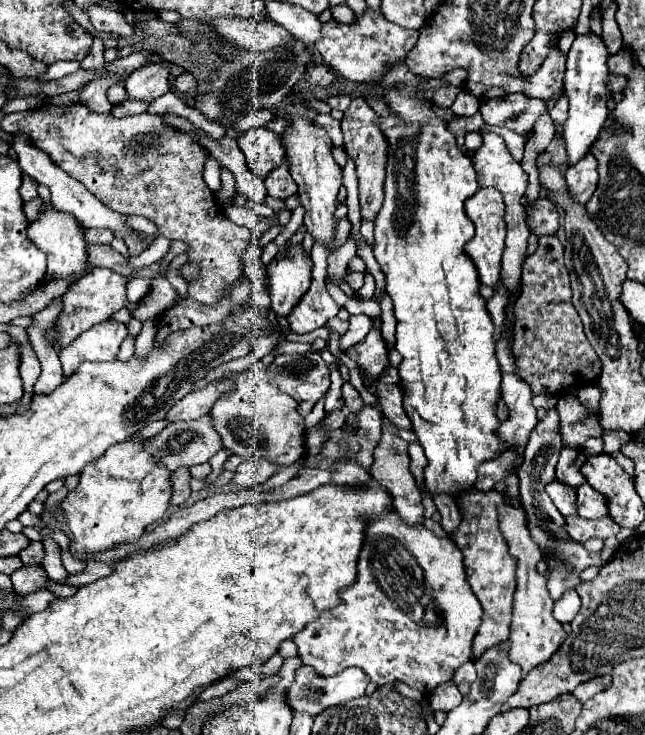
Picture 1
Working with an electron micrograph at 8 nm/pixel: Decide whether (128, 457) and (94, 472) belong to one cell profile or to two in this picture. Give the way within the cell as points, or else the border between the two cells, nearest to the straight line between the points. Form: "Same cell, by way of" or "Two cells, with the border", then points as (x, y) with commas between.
Same cell, by way of (107, 463), (98, 475)

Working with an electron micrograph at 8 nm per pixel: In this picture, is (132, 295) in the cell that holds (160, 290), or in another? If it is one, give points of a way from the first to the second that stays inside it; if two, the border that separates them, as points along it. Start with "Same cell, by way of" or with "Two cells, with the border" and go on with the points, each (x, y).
Two cells, with the border (137, 304), (146, 296), (146, 292), (150, 290), (152, 280), (158, 278), (158, 276), (166, 277)

